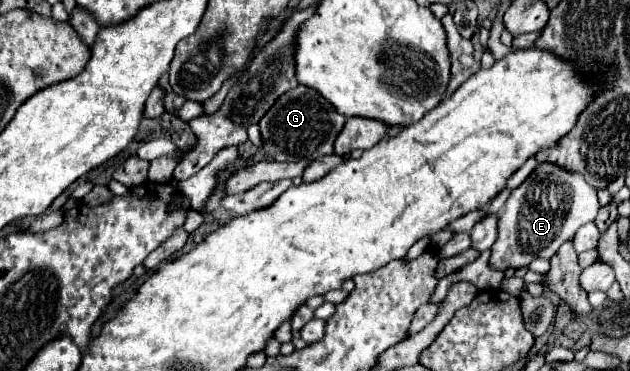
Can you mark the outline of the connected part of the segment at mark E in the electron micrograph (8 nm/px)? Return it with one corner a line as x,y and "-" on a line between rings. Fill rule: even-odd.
539,163
533,175
519,185
505,203
505,213
497,223
497,241
491,247
489,265
493,269
521,269
533,259
551,259
559,247
575,235
575,231
595,221
599,211
597,189
591,187
583,175
563,171
551,163

